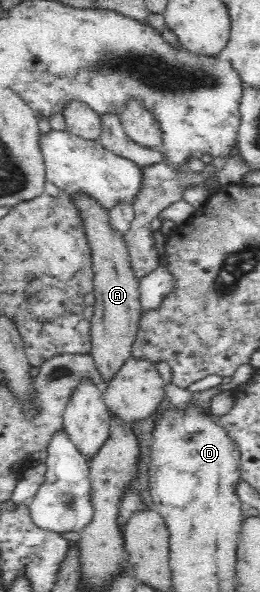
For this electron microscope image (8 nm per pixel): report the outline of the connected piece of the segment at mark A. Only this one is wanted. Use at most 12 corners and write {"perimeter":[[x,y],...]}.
{"perimeter":[[68,196],[94,271],[90,352],[108,383],[130,359],[139,279],[109,209]]}

